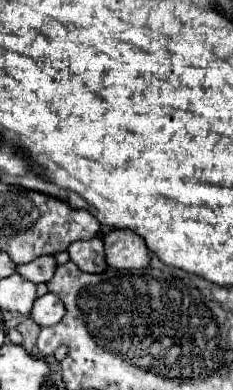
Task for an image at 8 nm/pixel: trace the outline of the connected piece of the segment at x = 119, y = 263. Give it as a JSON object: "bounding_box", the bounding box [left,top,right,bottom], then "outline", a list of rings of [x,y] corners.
{"bounding_box":[103,229,149,269],"outline":[[[115,229],[103,239],[107,263],[115,269],[141,269],[149,265],[145,241],[129,229]]]}

